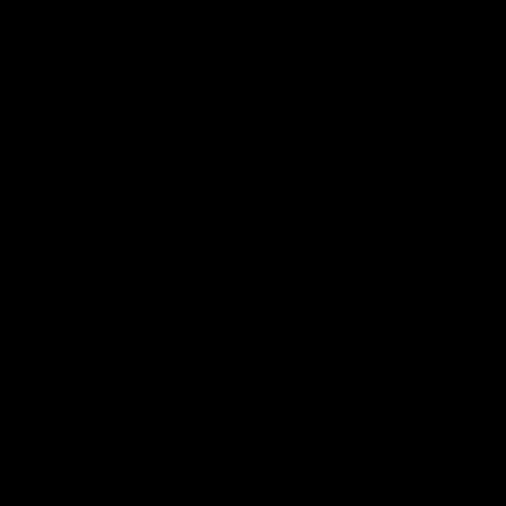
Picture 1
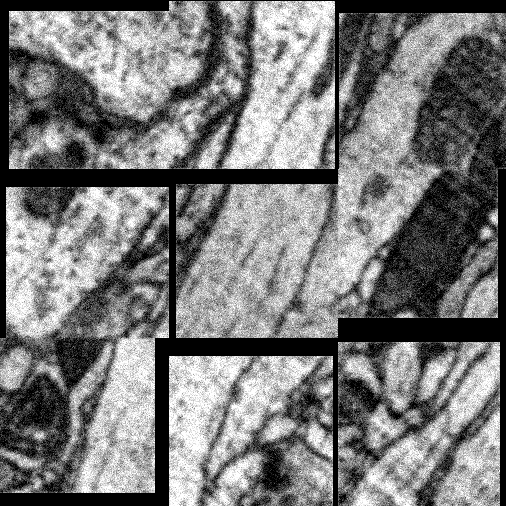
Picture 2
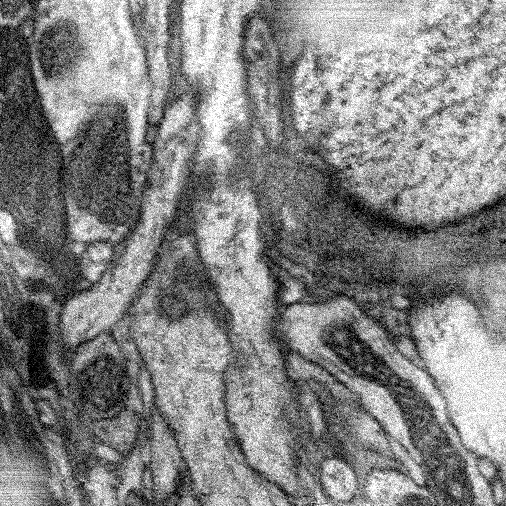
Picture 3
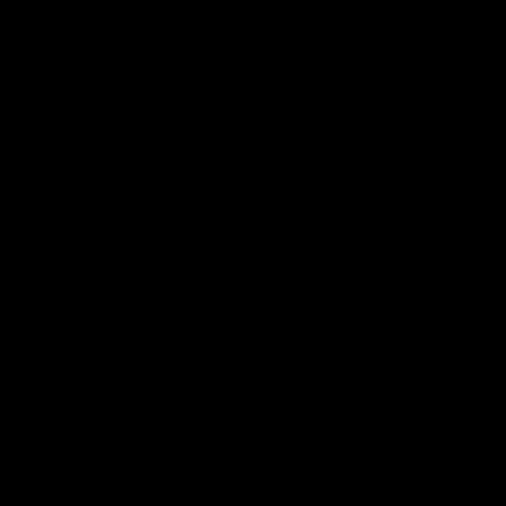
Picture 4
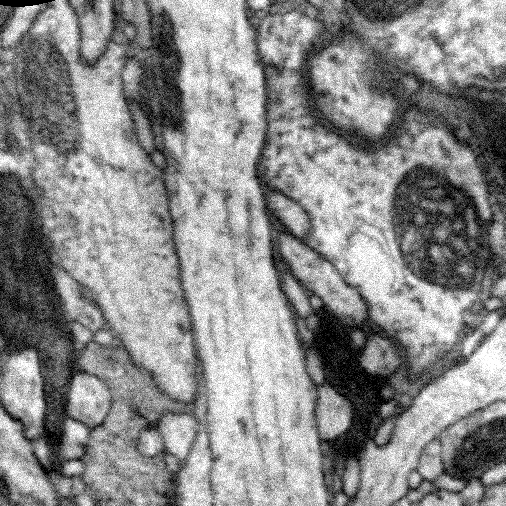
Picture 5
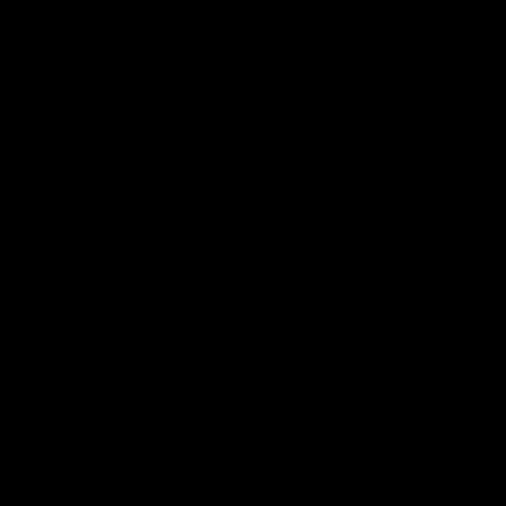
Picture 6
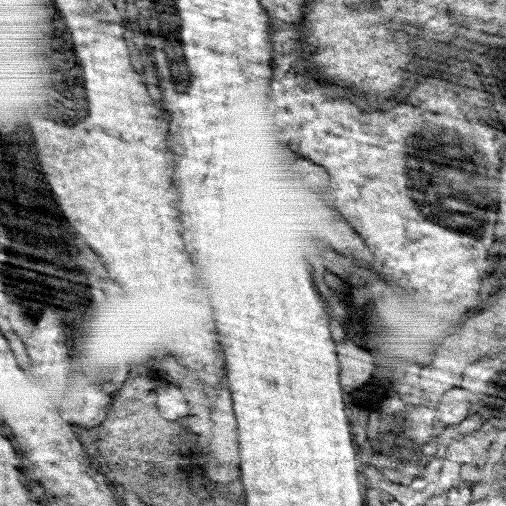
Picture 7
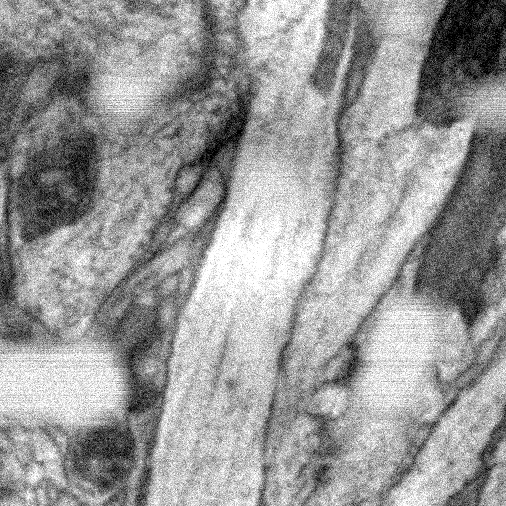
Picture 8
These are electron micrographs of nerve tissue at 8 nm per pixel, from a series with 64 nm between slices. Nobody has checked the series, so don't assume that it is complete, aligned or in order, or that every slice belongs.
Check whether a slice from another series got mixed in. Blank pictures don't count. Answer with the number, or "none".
none

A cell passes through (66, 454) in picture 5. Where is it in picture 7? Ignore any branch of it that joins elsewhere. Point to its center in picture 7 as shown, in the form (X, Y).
(84, 405)

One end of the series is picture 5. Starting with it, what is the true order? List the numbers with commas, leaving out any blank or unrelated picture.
5, 7, 8, 2, 3

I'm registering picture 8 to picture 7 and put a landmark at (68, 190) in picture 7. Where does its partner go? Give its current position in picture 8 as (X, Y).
(437, 190)

